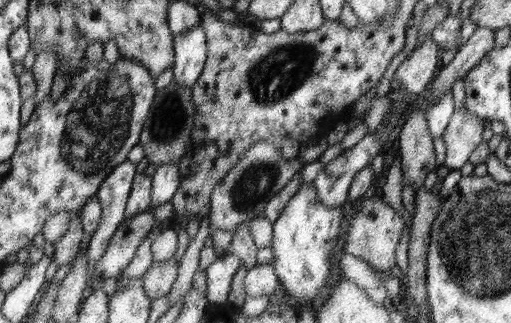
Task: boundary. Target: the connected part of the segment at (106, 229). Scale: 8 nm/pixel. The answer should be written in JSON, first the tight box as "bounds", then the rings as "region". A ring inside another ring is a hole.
{"bounds":[89,161,136,275],"region":[[[123,161],[98,189],[97,198],[103,206],[102,221],[89,239],[89,275],[94,273],[97,260],[104,256],[118,225],[125,220],[126,203],[136,174],[136,164]]]}

